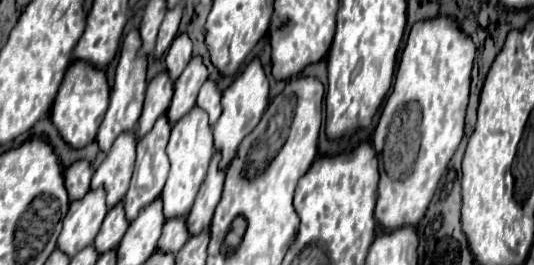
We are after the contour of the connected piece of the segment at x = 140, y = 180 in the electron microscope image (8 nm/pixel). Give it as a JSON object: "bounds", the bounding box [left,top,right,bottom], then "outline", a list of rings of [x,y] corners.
{"bounds":[124,115,172,221],"outline":[[[166,115],[158,117],[158,121],[154,123],[152,131],[146,133],[138,145],[136,145],[136,167],[134,167],[134,175],[132,175],[132,181],[130,181],[130,189],[124,197],[124,209],[126,209],[126,217],[132,221],[132,217],[136,217],[136,213],[148,205],[150,201],[154,201],[160,193],[162,193],[162,187],[164,187],[164,181],[168,177],[168,169],[170,169],[170,163],[168,163],[168,155],[166,155],[166,143],[168,143],[168,133],[170,133],[172,125],[168,121]]]}

